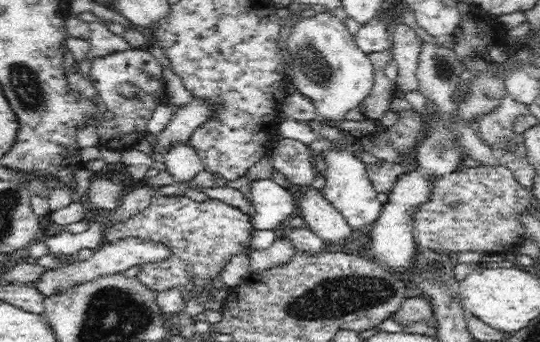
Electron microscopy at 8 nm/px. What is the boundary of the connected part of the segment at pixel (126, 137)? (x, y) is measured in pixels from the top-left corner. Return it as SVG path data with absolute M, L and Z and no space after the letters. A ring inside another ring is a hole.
M133 48L126 51L115 51L96 57L90 61L90 80L98 92L97 102L105 110L107 117L96 123L96 132L99 135L99 147L126 151L133 148L137 142L146 138L148 120L155 110L162 104L168 103L165 93L165 79L162 64L148 49ZM122 82L130 82L142 88L140 98L126 100L116 93L116 87Z

